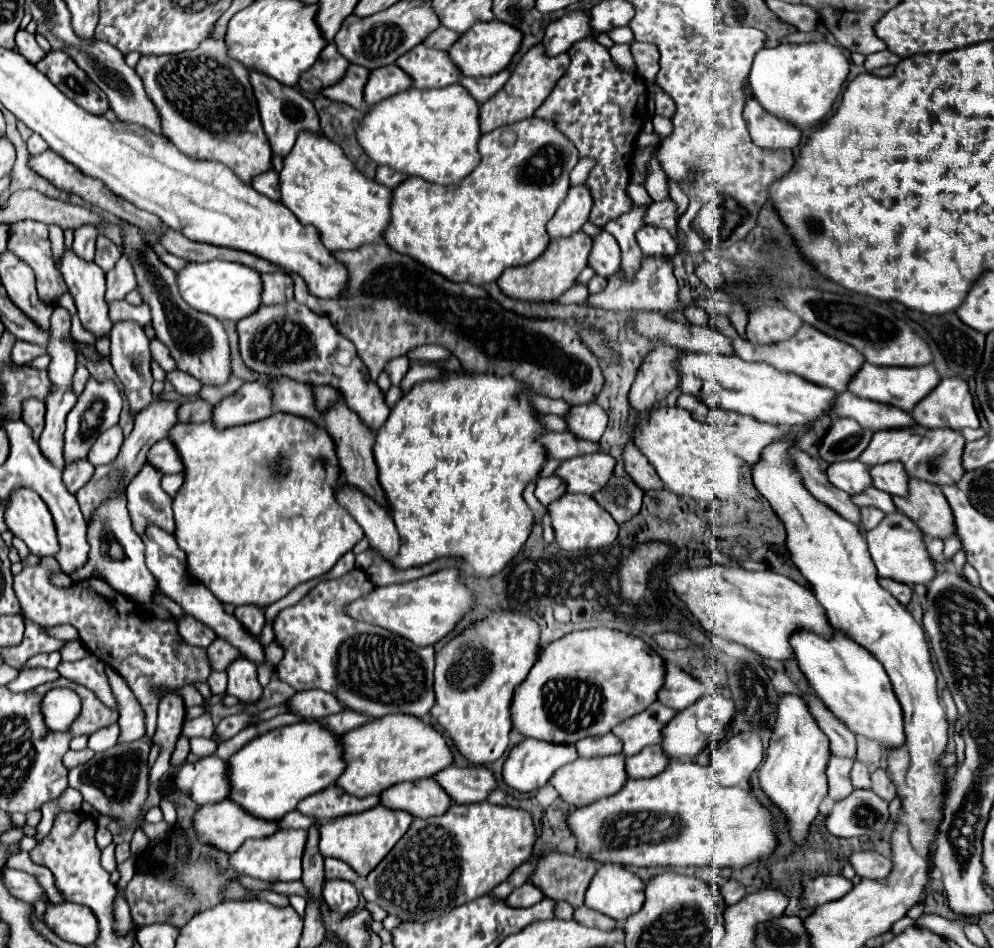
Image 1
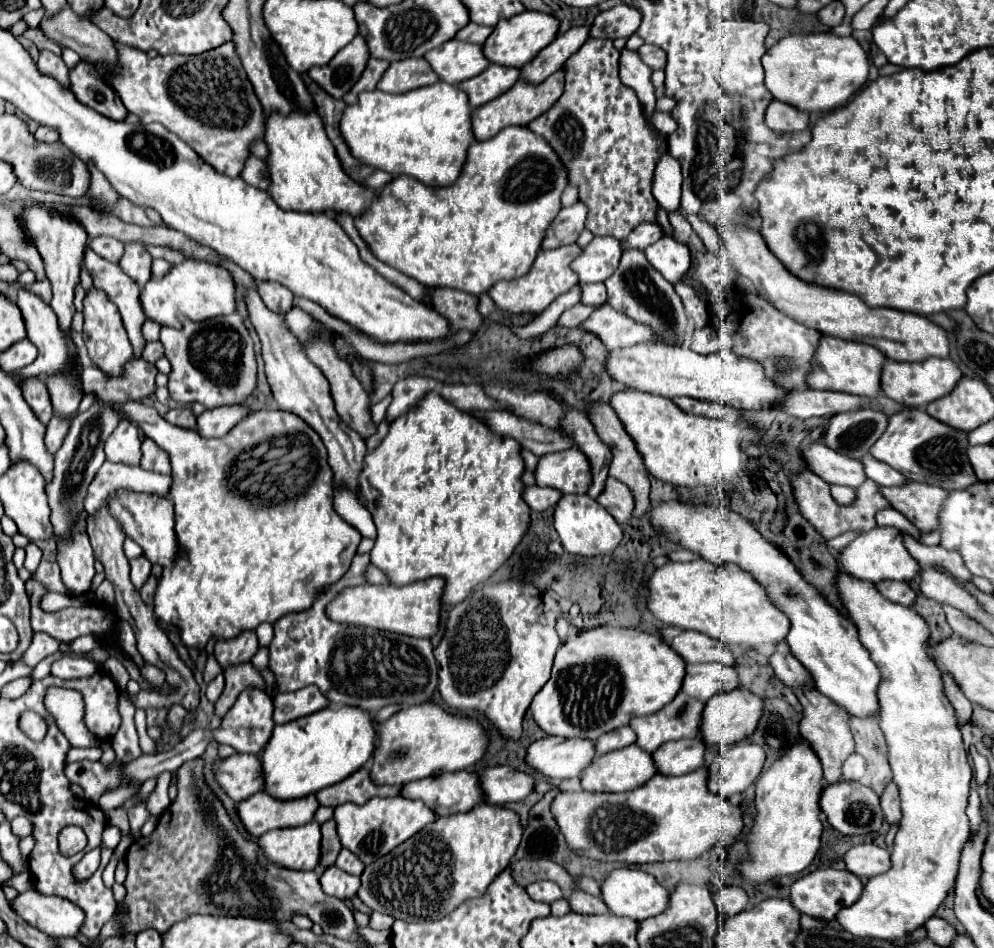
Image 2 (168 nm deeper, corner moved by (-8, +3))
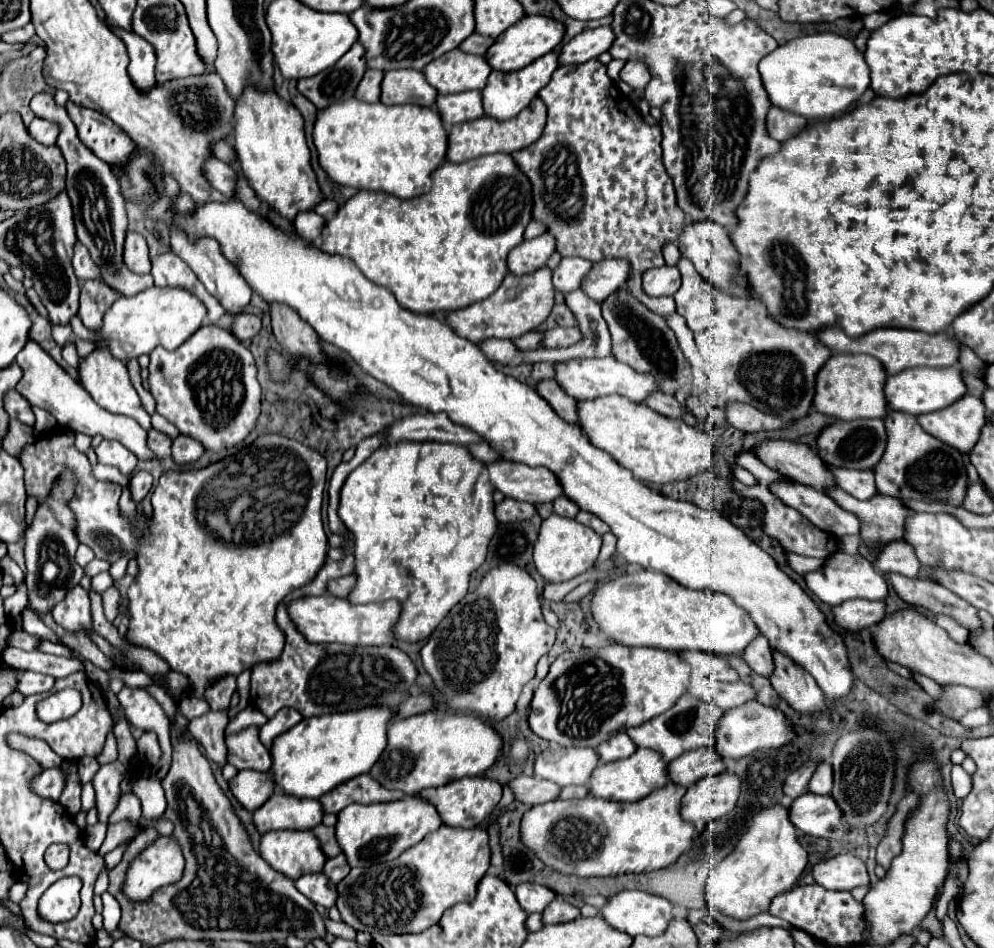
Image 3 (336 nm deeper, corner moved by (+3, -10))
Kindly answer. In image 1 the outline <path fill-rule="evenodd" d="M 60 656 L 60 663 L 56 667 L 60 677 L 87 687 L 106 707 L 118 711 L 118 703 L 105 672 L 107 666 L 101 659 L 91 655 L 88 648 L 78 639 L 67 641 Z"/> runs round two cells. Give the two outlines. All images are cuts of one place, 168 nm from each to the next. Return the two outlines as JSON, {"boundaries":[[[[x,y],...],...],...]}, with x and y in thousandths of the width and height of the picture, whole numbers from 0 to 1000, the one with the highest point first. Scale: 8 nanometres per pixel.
{"boundaries":[[[[80,675],[67,676],[67,679],[64,681],[63,686],[60,688],[61,696],[73,698],[92,691],[89,684],[80,677]]],[[[89,691],[87,694],[73,698],[60,696],[56,708],[60,714],[93,728],[102,742],[114,750],[119,750],[119,742],[111,726],[106,704],[108,703],[102,698],[102,695]]]]}

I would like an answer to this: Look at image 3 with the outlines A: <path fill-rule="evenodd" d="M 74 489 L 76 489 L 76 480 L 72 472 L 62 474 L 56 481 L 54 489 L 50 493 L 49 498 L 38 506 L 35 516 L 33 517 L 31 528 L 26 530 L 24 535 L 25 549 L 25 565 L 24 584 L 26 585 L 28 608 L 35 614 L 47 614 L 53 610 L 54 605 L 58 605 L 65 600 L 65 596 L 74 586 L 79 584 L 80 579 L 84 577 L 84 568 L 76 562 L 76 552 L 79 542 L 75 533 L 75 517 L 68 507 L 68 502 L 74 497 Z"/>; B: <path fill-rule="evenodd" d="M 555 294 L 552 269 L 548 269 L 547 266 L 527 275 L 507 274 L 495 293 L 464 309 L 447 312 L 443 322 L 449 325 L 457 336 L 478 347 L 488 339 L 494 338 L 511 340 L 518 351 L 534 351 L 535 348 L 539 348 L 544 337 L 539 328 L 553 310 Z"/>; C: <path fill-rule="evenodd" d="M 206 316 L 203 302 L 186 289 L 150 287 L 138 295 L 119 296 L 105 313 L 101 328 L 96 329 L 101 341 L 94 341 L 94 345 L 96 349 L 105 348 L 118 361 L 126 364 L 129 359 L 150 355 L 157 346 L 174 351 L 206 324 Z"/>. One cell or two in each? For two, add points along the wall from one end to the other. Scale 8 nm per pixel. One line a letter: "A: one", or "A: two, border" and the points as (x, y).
A: one
B: two, border (538, 329), (528, 330), (511, 340)
C: one

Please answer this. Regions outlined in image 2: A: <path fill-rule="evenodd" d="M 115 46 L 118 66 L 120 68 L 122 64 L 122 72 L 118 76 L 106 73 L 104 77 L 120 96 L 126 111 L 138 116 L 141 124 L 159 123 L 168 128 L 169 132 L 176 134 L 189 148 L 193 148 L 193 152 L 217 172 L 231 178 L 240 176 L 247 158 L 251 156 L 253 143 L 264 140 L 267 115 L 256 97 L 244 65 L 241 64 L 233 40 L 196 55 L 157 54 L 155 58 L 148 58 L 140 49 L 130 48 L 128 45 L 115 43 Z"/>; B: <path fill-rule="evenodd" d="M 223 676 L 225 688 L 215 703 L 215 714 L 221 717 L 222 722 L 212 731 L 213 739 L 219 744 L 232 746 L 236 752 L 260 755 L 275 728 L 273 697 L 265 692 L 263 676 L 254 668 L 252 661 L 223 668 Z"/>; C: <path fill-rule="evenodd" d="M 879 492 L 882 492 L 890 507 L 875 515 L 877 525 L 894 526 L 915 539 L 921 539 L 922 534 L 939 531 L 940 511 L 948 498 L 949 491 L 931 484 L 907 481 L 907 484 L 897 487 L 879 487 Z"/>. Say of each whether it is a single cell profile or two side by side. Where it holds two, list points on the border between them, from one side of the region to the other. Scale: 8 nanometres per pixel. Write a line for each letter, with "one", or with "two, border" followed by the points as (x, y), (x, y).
A: one
B: two, border (264, 689), (257, 686), (246, 687), (221, 717)
C: two, border (890, 507), (897, 509), (923, 533)

